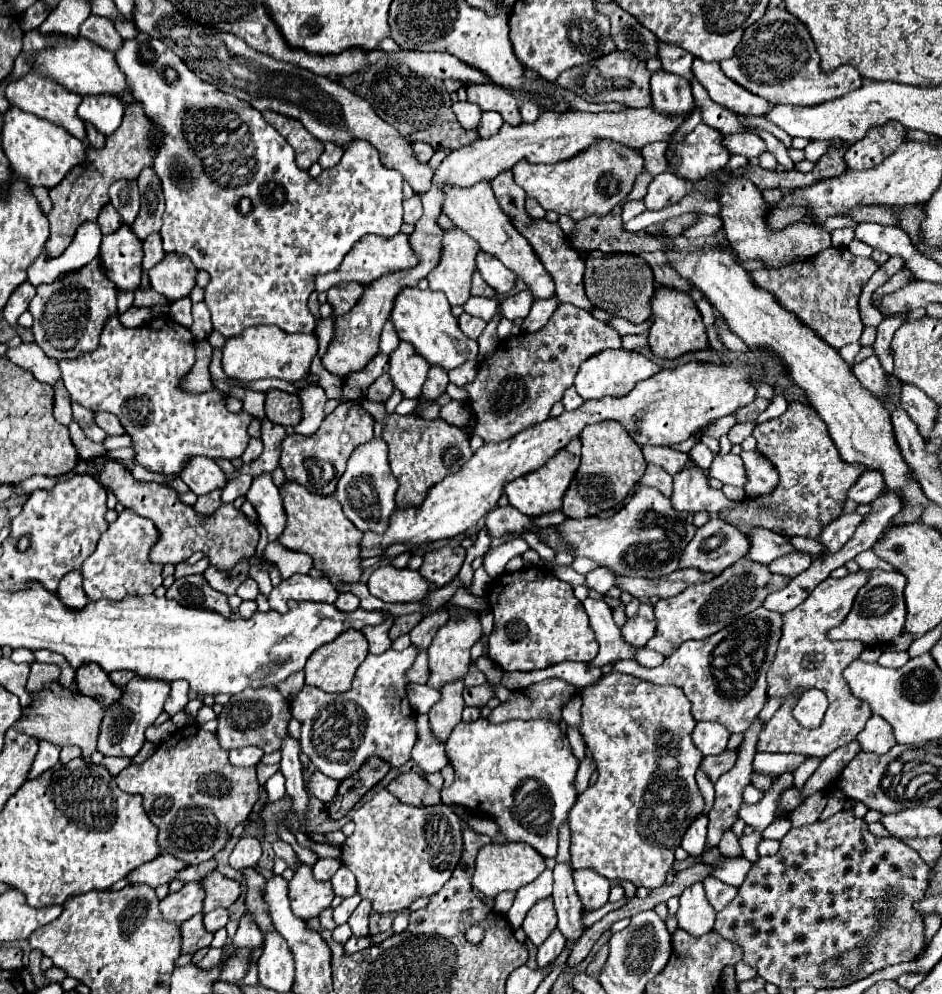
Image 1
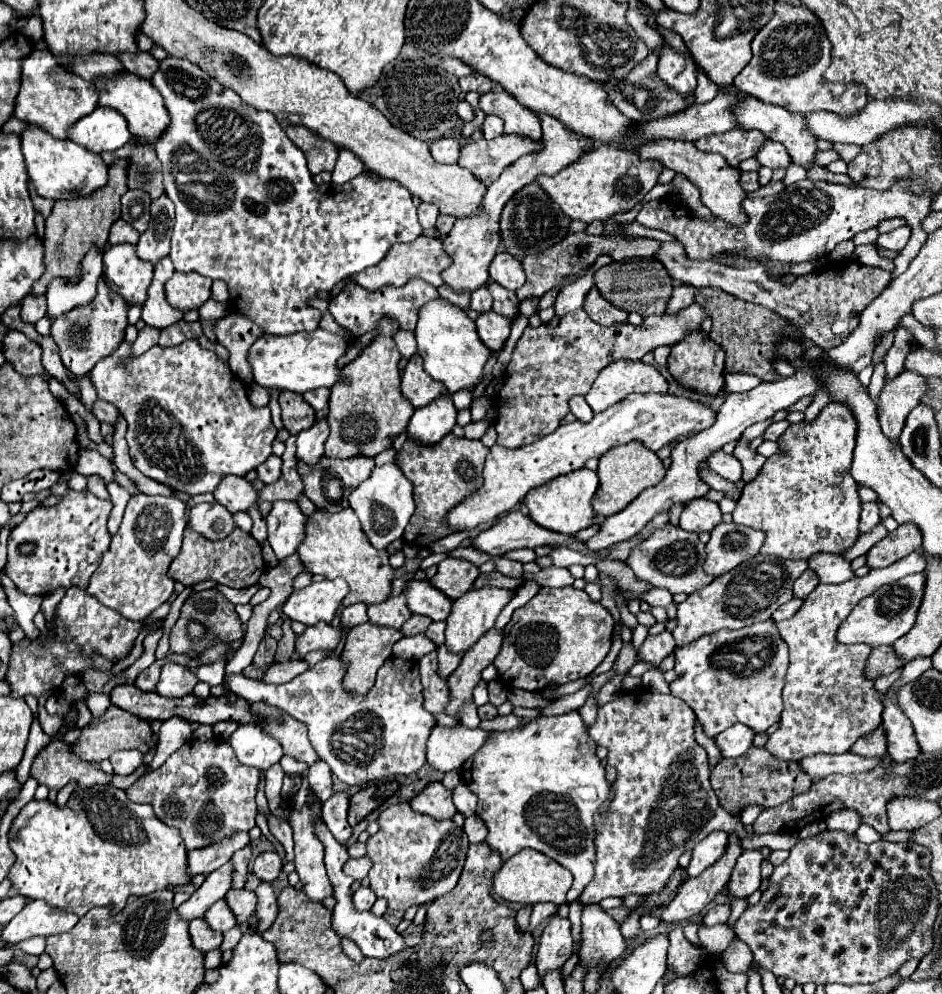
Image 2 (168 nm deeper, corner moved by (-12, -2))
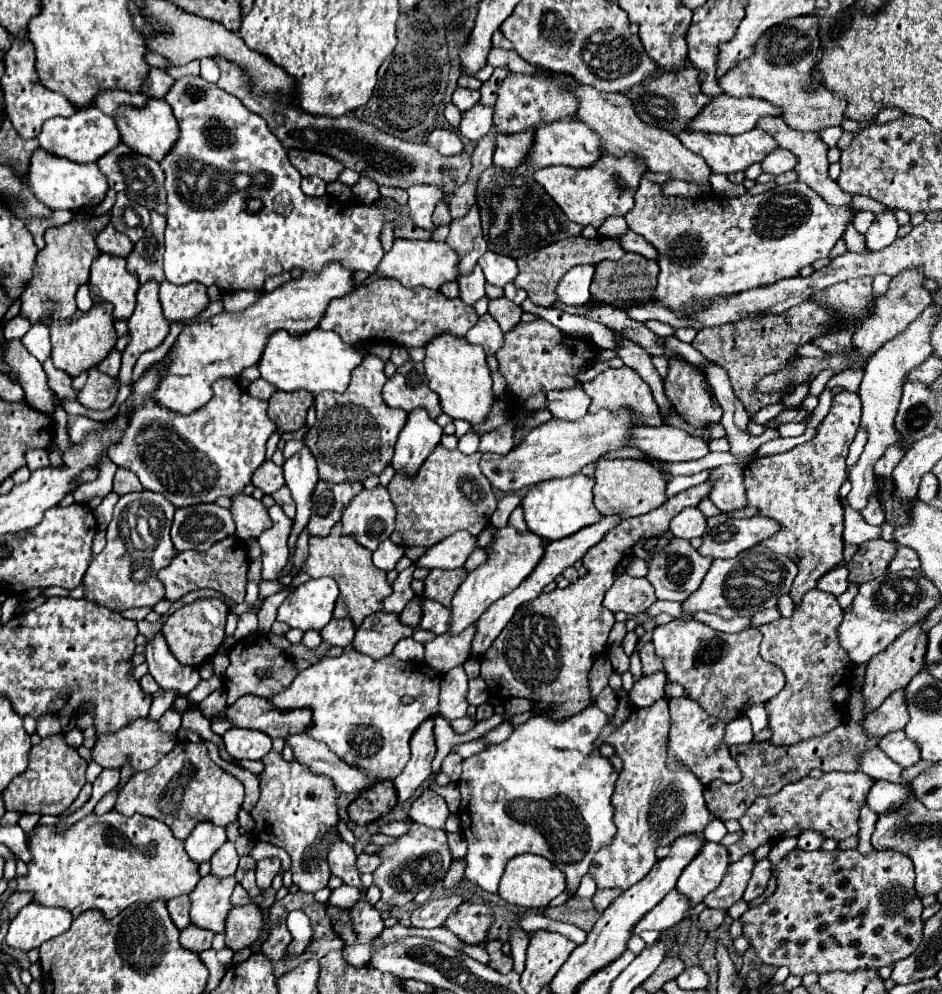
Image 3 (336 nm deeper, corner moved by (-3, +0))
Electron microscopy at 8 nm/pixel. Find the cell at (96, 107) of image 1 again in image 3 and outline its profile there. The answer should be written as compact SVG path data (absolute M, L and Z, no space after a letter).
M83 109L73 113L71 117L53 117L43 123L41 133L37 135L39 147L45 153L67 157L69 161L77 163L93 163L99 157L103 157L107 151L111 151L115 145L119 145L119 131L113 119L103 115L99 109Z

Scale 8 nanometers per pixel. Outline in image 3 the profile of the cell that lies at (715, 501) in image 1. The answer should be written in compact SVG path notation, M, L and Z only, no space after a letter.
M697 507L681 511L671 521L671 533L673 533L673 537L687 539L687 541L693 539L693 537L701 537L705 533L705 527L707 527L707 519L703 517L703 513Z

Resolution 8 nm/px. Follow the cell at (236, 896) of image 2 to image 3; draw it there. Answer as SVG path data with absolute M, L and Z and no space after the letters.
M257 905L233 907L227 919L225 947L231 951L241 951L251 947L263 935L263 913Z

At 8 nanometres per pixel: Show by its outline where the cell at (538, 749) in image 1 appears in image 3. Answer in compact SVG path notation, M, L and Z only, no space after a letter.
M597 705L559 723L541 715L531 717L523 725L517 725L511 737L503 743L489 745L487 751L463 761L463 773L459 779L461 809L457 815L461 819L461 835L469 843L465 879L473 881L487 893L497 893L501 871L507 861L523 853L535 853L555 863L567 875L569 891L579 887L581 877L591 867L593 855L609 845L615 835L615 809L611 805L611 795L615 791L617 773L595 745L605 723L607 715Z

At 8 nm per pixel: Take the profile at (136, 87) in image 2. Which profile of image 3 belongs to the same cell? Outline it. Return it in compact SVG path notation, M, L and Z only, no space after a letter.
M151 99L149 107L145 107L145 111L133 111L133 107L121 107L121 111L117 111L115 123L121 133L121 141L125 145L129 145L139 155L155 159L157 163L173 149L173 145L179 137L179 123L173 117L171 107L163 99Z

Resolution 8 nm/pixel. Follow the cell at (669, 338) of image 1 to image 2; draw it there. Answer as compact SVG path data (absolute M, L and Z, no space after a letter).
M694 329L682 341L674 343L670 349L672 351L670 351L670 357L668 357L668 371L672 373L672 377L678 383L692 387L692 389L706 393L706 395L714 395L722 389L722 385L724 385L722 371L724 371L724 357L726 357L722 345L714 343L700 329Z

